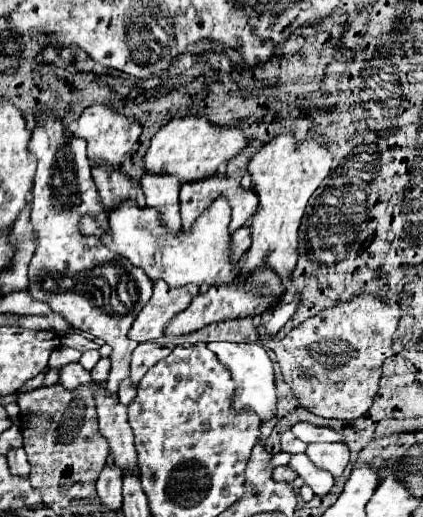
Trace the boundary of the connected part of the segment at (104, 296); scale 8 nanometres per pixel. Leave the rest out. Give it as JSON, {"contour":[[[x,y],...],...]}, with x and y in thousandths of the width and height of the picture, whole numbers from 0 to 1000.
{"contour":[[[121,222],[87,226],[87,246],[69,273],[69,296],[87,308],[87,335],[83,335],[83,362],[78,362],[78,389],[73,389],[73,435],[83,447],[87,482],[69,509],[64,567],[87,582],[116,586],[125,605],[149,609],[163,629],[210,644],[220,656],[243,656],[267,675],[258,691],[262,718],[258,718],[258,733],[248,737],[248,749],[258,764],[277,764],[286,737],[305,729],[305,694],[310,694],[314,675],[324,671],[324,663],[310,663],[300,656],[300,640],[310,625],[319,621],[319,609],[338,598],[338,590],[357,574],[362,544],[333,520],[300,509],[300,501],[258,485],[239,458],[191,451],[196,420],[210,416],[225,427],[253,427],[253,408],[234,393],[234,377],[215,342],[215,319],[206,311],[196,273],[173,277],[149,265],[154,265],[154,253],[135,230],[125,230]]]}

